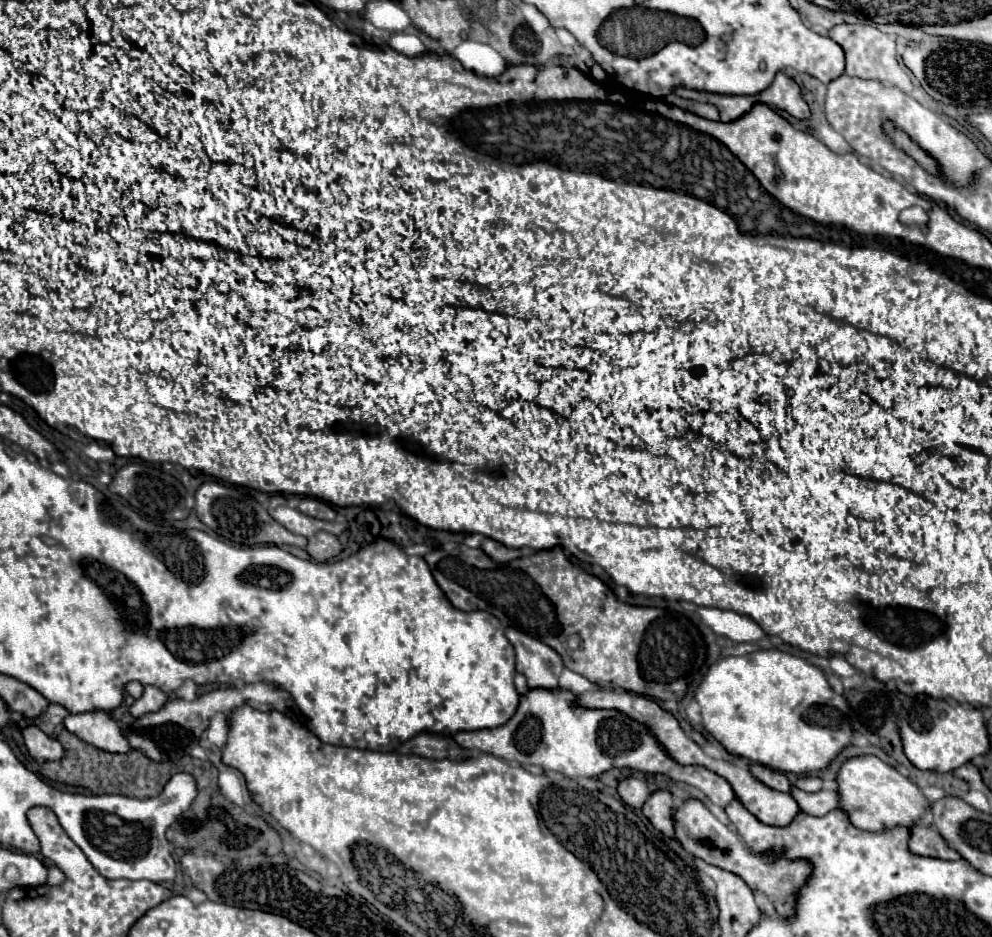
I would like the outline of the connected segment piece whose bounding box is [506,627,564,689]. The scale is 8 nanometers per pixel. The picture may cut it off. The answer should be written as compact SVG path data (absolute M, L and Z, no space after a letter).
M512 627L506 629L506 637L516 649L516 671L528 679L528 687L558 689L558 677L564 669L562 657L552 647Z

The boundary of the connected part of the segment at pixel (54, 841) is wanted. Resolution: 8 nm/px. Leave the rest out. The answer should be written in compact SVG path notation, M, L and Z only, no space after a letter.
M42 807L30 809L28 821L34 827L34 831L38 833L38 839L42 841L42 847L78 849L78 845L74 845L74 841L70 841L70 837L66 837L66 833L58 825L58 821L56 821L54 813L50 813L50 809L42 809Z

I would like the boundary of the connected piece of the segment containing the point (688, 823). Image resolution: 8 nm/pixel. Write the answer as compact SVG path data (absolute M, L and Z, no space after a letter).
M690 799L684 801L676 813L674 813L674 831L676 831L676 839L680 841L680 845L694 857L716 865L720 869L726 869L738 877L742 877L746 881L748 887L762 891L770 903L776 907L778 915L786 917L792 913L792 903L794 897L798 893L798 889L806 883L808 875L812 873L812 865L806 861L786 861L786 859L778 859L778 861L768 861L762 855L754 855L754 853L746 853L744 843L738 841L738 835L732 833L726 825L722 825L708 809L702 801L698 799Z

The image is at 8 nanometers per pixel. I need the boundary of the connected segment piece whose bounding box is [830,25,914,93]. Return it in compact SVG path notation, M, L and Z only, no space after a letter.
M836 25L830 31L830 37L844 49L844 55L846 55L844 73L846 75L860 77L860 79L886 81L890 85L896 85L904 93L910 93L914 89L910 77L906 75L906 71L896 61L896 41L894 41L894 37L878 31L872 25Z

